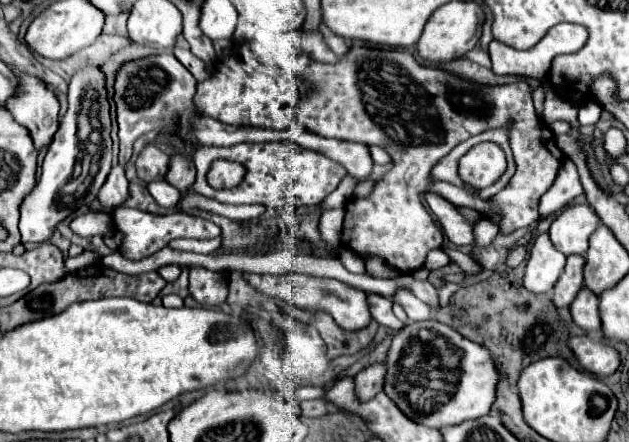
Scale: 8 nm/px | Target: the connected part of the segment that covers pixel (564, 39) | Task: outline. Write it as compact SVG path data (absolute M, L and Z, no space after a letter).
M558 23L554 25L532 49L528 51L516 51L500 41L492 41L488 51L490 51L490 59L492 59L492 71L496 75L518 75L518 77L528 77L528 79L538 79L542 81L550 69L550 61L556 55L562 53L572 53L584 47L584 43L588 41L588 31L582 25L576 23Z

